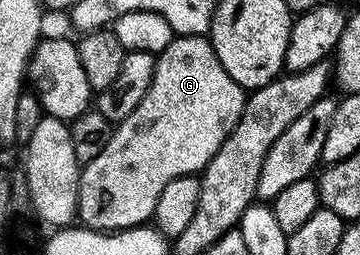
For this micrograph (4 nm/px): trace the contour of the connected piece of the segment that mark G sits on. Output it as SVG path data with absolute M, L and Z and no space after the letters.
M175 35L169 46L157 53L154 77L148 86L148 94L140 98L140 106L120 121L104 150L81 169L77 219L92 231L107 234L145 225L154 215L160 190L164 190L172 178L192 176L208 166L209 160L240 121L247 97L228 70L220 66L220 58L216 58L216 50L206 36Z

